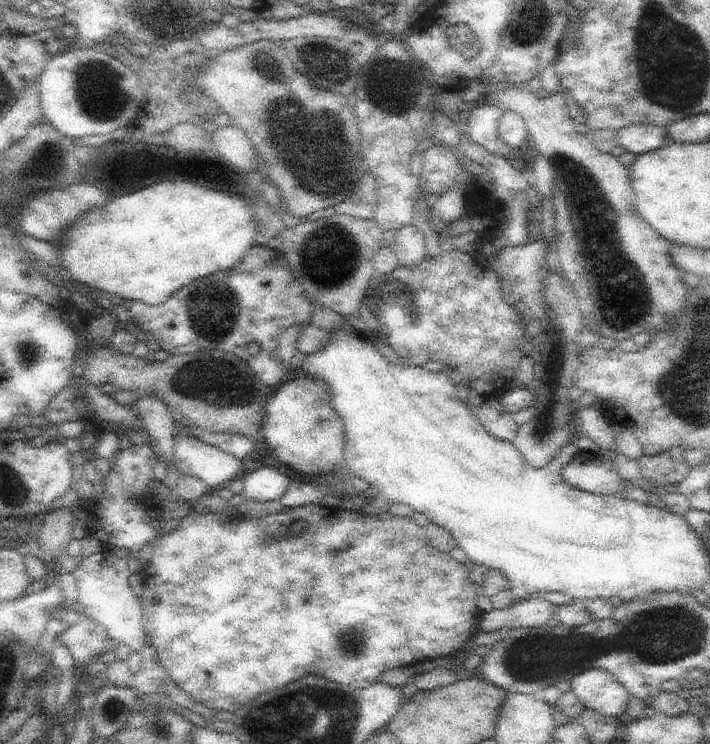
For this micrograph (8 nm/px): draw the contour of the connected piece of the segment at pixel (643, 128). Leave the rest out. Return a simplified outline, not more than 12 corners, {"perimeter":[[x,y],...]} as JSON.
{"perimeter":[[630,124],[618,145],[636,157],[671,143],[666,127]]}

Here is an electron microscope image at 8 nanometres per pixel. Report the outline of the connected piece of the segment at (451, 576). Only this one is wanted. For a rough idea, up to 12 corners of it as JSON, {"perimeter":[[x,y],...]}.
{"perimeter":[[384,512],[199,514],[144,630],[212,710],[473,646],[470,565]]}

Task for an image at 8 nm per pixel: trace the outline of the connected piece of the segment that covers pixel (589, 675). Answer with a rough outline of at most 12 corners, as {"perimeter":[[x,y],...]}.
{"perimeter":[[590,668],[571,682],[585,708],[623,719],[630,692],[610,672]]}

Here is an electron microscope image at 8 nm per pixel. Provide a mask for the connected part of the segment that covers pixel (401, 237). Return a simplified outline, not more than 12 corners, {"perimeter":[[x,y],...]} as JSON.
{"perimeter":[[413,224],[396,231],[389,246],[400,266],[427,257],[424,234]]}

